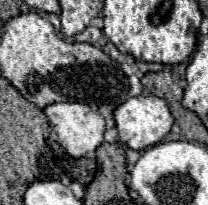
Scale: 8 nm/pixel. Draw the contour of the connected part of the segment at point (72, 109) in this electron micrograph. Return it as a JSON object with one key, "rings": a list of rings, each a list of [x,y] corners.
{"rings":[[[60,102],[60,104],[50,104],[44,108],[52,130],[58,134],[58,144],[66,148],[66,152],[72,158],[82,158],[84,154],[96,150],[102,144],[104,136],[104,118],[94,112],[88,104],[82,102]]]}

